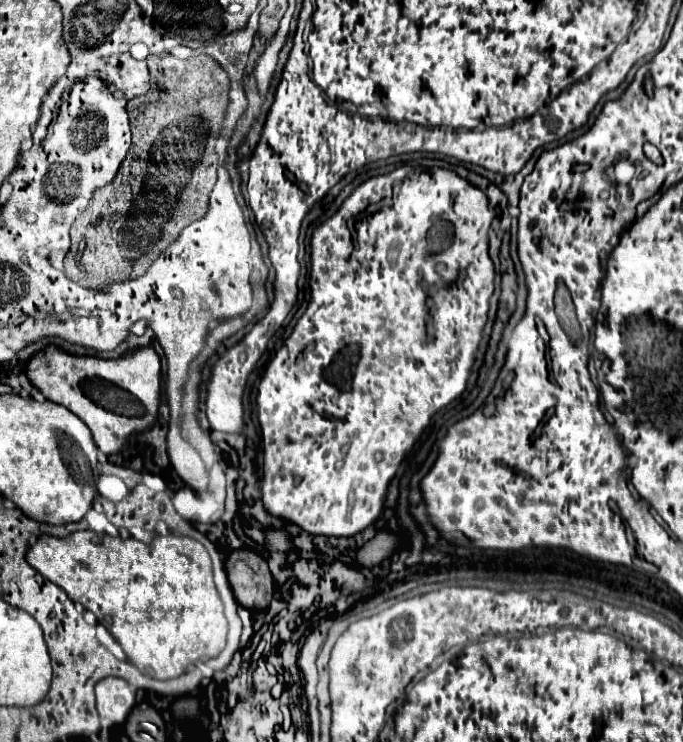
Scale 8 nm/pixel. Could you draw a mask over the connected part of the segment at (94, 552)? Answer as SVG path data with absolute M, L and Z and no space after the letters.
M76 531L68 537L40 535L28 549L26 561L62 587L74 603L82 603L92 611L112 637L122 645L128 661L136 665L144 675L156 679L172 679L186 671L190 663L204 661L218 655L226 645L226 617L224 605L212 581L212 563L202 543L184 535L154 535L150 543L136 541L134 537L122 539L108 533Z

